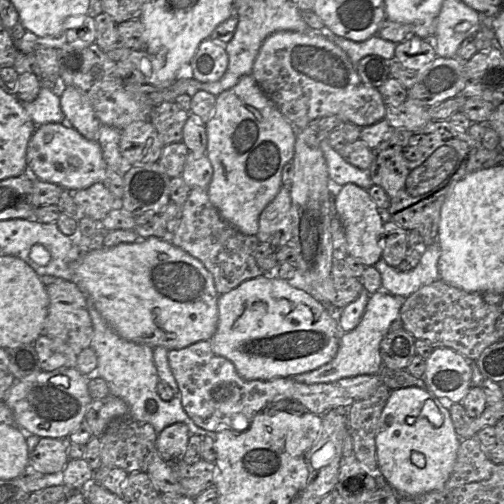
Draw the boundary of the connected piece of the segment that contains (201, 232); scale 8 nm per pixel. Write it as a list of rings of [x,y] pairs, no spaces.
[[[195,187],[182,206],[180,224],[172,235],[172,243],[200,260],[212,274],[219,295],[225,294],[242,282],[264,275],[254,253],[259,244],[257,235],[245,235],[227,222],[211,203],[207,188]]]

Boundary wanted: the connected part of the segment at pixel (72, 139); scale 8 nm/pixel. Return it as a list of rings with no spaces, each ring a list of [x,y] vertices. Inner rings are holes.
[[[57,123],[43,124],[35,128],[27,147],[27,163],[32,177],[56,184],[70,192],[102,182],[108,169],[98,141],[87,140],[72,126]],[[73,158],[78,159],[76,166],[71,164]]]

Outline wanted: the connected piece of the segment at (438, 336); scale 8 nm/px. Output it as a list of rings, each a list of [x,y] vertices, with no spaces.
[[[440,278],[408,296],[400,309],[403,330],[415,340],[426,340],[434,348],[446,347],[467,359],[477,360],[482,352],[501,340],[496,331],[500,305],[485,302],[482,293],[470,293],[445,283]]]

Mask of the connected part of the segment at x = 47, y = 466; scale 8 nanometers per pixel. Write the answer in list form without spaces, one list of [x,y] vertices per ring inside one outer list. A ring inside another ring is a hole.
[[[41,437],[30,454],[30,463],[47,476],[57,479],[70,459],[70,444],[69,438]]]

